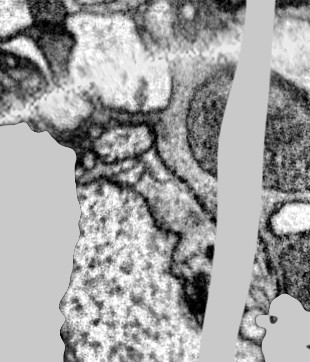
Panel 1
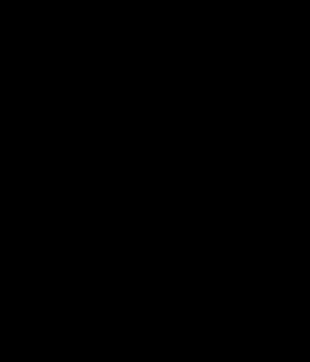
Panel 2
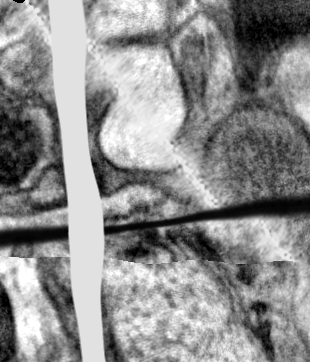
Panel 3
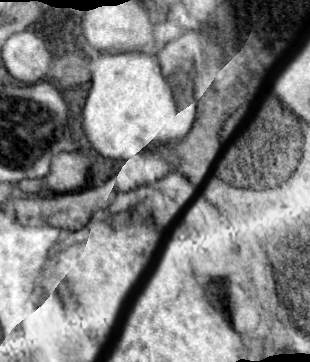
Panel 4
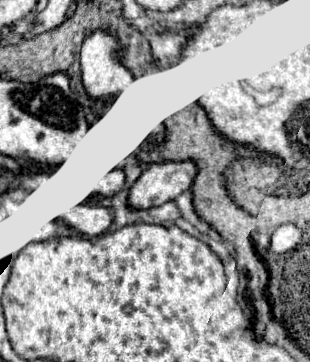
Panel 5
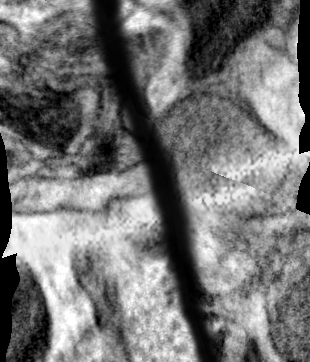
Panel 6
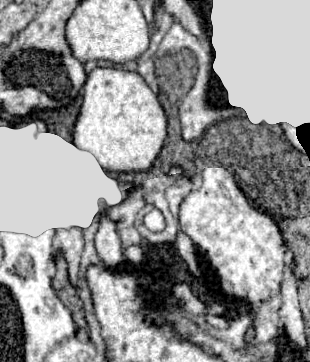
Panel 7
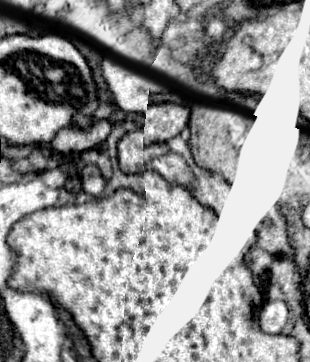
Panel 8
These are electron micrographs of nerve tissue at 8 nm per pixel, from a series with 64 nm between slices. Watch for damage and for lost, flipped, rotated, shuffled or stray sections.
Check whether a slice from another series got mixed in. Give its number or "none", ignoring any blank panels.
none

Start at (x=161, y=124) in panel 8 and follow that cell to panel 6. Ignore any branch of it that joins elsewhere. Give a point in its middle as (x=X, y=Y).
(x=94, y=191)

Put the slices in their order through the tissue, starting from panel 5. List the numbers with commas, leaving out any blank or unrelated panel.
5, 8, 1, 4, 3, 6, 7

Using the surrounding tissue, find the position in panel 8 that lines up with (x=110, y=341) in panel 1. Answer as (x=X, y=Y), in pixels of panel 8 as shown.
(x=171, y=352)

